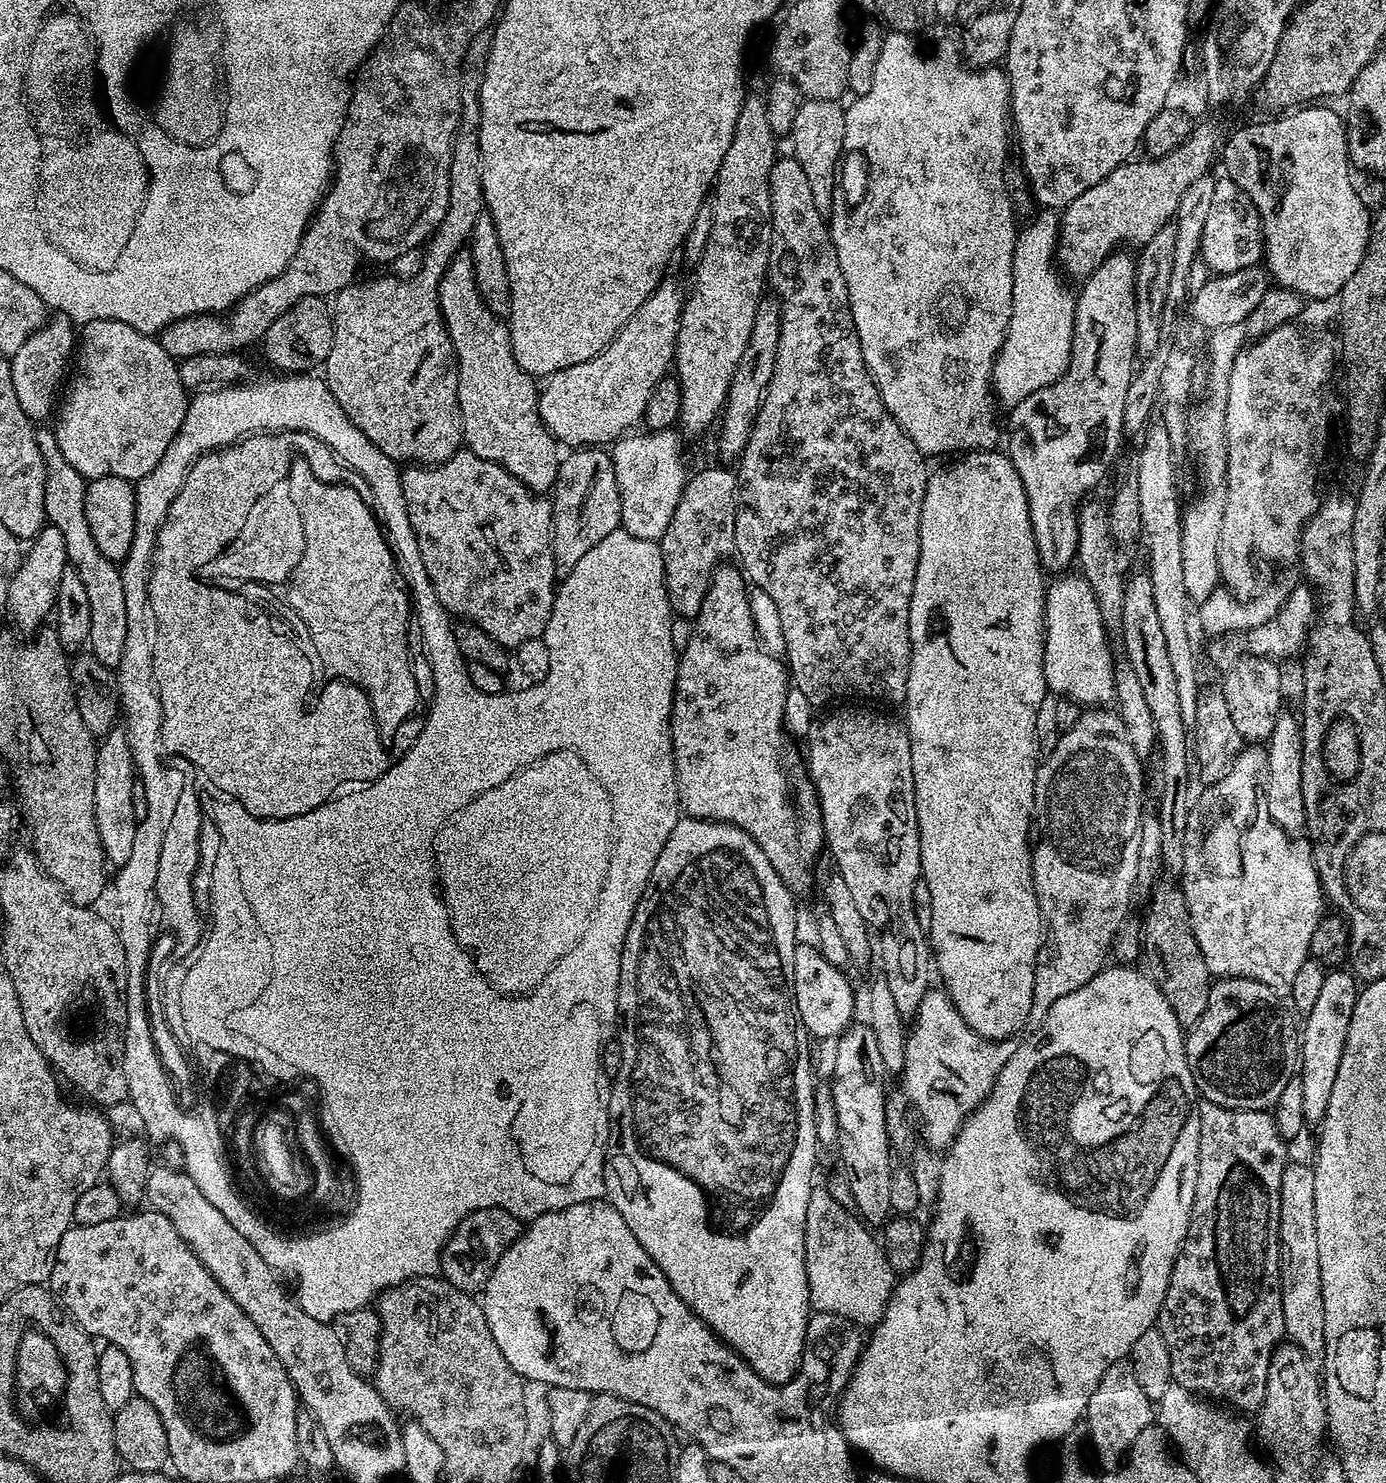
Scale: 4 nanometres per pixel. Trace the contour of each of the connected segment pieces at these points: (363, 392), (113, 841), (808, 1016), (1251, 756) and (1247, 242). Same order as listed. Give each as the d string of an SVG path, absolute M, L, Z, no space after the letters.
M492 32L478 34L470 42L464 56L460 77L460 121L452 139L450 154L450 198L442 222L427 241L428 253L413 276L380 276L365 284L353 282L336 293L332 310L334 338L330 354L322 365L323 379L334 394L338 406L346 410L346 418L382 450L391 460L411 462L416 466L431 466L446 462L464 444L464 431L458 406L458 362L450 342L446 322L440 313L438 290L440 279L450 262L465 247L474 230L474 222L485 215L482 186L482 154L480 153L480 83L484 77L484 62L492 45Z
M123 727L113 728L99 741L94 770L94 818L104 859L112 866L125 864L130 859L130 854L134 854L137 821L133 811L133 789L138 777L133 760L134 754L130 754L128 734Z
M797 943L794 950L794 1002L809 1037L821 1036L822 1039L831 1041L841 1036L853 1023L856 996L852 993L852 984L844 977L843 970L835 968L837 965L833 961L822 958L819 947L809 944Z
M1244 746L1227 774L1207 785L1197 800L1195 797L1188 810L1188 821L1184 823L1182 887L1194 938L1198 938L1198 950L1202 950L1202 958L1206 958L1213 977L1250 978L1280 994L1292 985L1302 962L1310 959L1310 938L1314 926L1318 926L1321 916L1325 915L1326 897L1320 887L1311 843L1283 832L1270 818L1264 797L1267 777L1267 751L1260 746Z
M1227 176L1219 177L1214 188L1213 205L1203 226L1200 258L1215 275L1233 273L1238 269L1255 267L1263 257L1263 228L1261 216L1252 199Z

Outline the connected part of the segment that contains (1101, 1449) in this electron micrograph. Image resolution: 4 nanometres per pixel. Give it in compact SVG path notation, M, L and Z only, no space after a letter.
M1127 1359L1112 1364L1106 1374L1102 1374L1102 1382L1098 1382L1098 1390L1090 1394L1090 1402L1086 1413L1086 1427L1091 1451L1104 1466L1112 1466L1116 1459L1129 1451L1132 1443L1146 1430L1154 1420L1154 1402L1142 1394L1142 1386L1138 1386L1138 1378L1134 1378L1134 1370Z

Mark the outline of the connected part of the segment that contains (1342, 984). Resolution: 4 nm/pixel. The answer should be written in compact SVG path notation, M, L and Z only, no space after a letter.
M1331 969L1321 987L1316 1004L1303 1019L1298 1075L1302 1082L1302 1112L1307 1125L1319 1125L1324 1121L1330 1093L1334 1090L1334 1078L1338 1076L1342 1050L1346 1050L1346 1034L1350 1034L1350 1017L1354 1014L1354 1002L1360 990L1361 985L1351 971Z

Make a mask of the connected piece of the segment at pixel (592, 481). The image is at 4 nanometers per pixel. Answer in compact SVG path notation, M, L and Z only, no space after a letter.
M585 446L568 453L561 459L556 487L550 493L552 502L552 553L556 563L556 575L563 578L574 570L578 558L590 550L590 546L598 546L606 534L621 527L620 495L618 494L618 478L614 474L614 462L611 455L603 447Z

